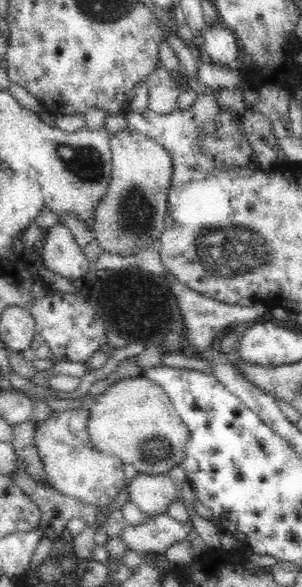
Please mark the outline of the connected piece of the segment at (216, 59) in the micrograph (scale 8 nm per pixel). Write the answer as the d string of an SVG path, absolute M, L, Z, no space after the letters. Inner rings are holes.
M222 22L206 26L203 34L205 34L203 35L205 37L205 51L209 54L211 63L222 63L227 66L239 57L238 37Z

